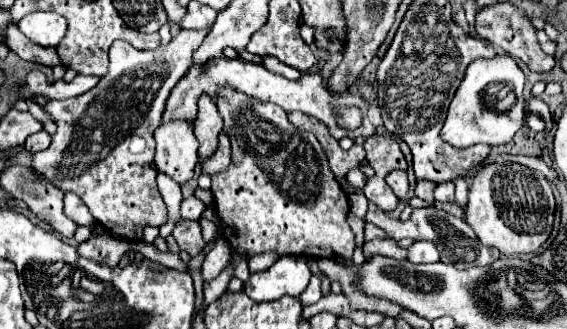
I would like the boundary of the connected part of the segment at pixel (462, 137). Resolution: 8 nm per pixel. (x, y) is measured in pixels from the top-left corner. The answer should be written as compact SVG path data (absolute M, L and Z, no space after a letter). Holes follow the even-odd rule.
M495 54L489 60L485 60L485 58L473 60L467 66L465 78L463 78L461 86L457 88L457 92L449 104L447 118L445 118L445 124L441 128L441 138L455 148L467 148L473 144L491 144L491 146L507 144L515 136L515 132L523 126L523 116L525 116L525 112L523 112L523 104L525 104L523 84L525 84L525 76L523 76L519 64L515 62L515 58L511 58L507 54ZM493 82L513 84L513 92L517 96L513 108L509 108L505 112L497 112L497 110L491 110L483 104L481 94L483 94L485 86L489 86Z

